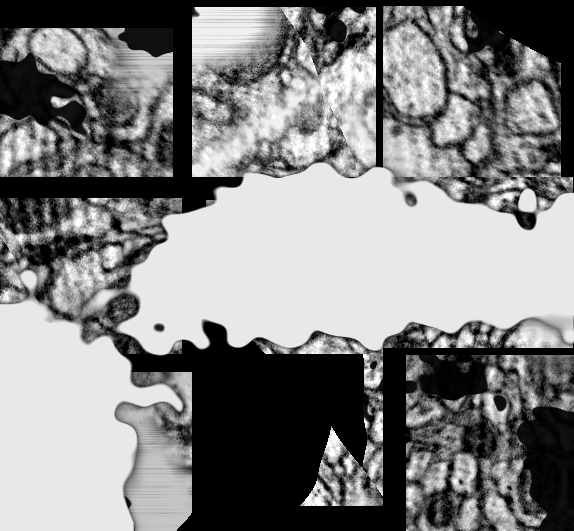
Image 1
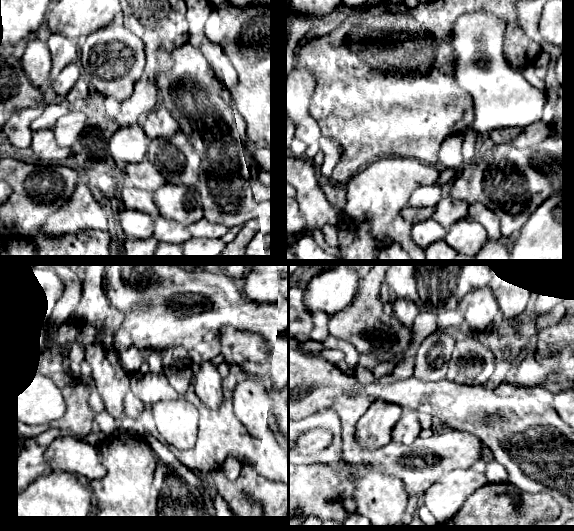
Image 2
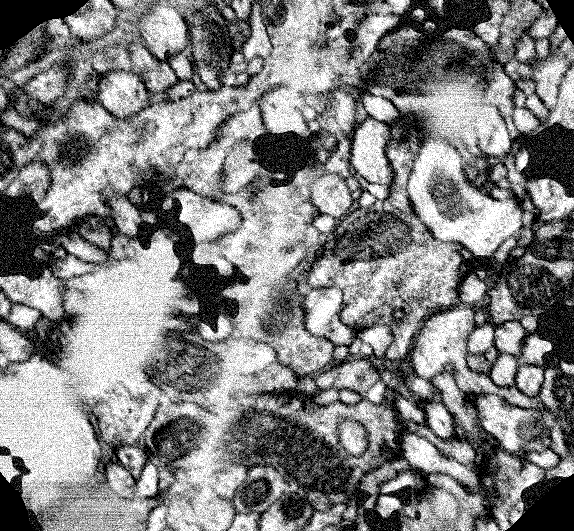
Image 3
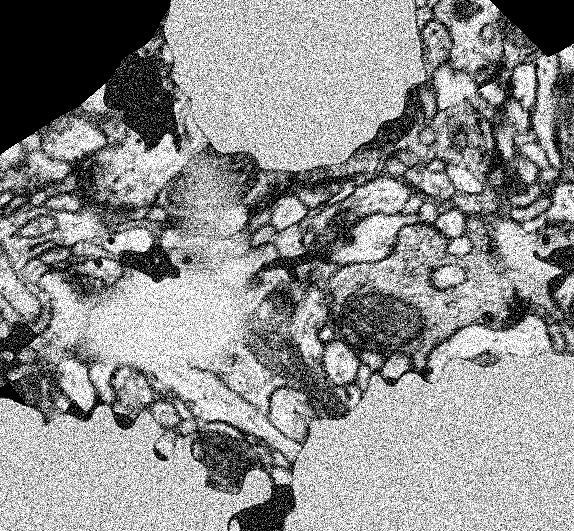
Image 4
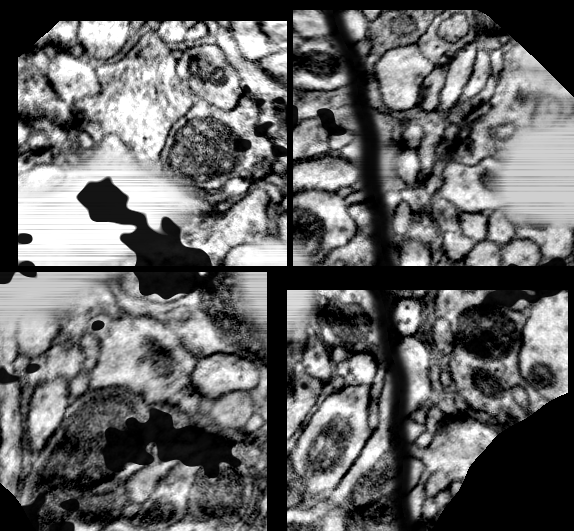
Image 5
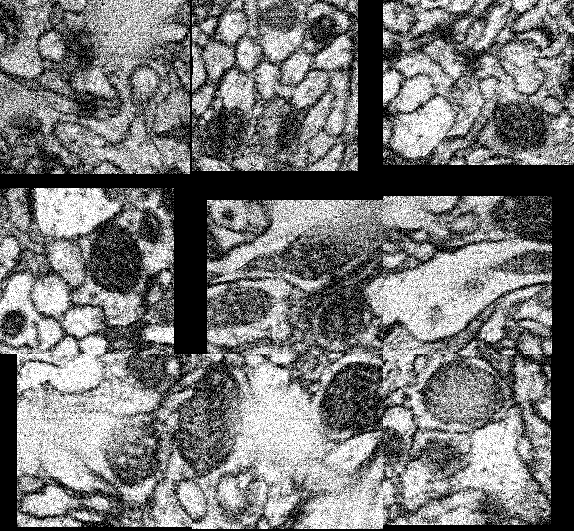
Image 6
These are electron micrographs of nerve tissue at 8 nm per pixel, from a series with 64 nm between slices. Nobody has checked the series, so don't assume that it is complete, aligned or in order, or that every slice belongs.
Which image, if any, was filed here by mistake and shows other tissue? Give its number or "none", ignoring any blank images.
none

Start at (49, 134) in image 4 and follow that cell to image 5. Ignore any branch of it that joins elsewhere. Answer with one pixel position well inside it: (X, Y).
(72, 78)

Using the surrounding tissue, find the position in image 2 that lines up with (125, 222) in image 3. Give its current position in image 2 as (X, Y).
(203, 375)

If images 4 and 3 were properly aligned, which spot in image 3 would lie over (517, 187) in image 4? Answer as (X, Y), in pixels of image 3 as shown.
(434, 410)

